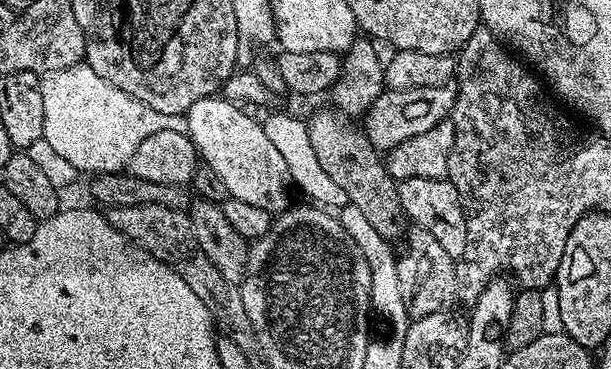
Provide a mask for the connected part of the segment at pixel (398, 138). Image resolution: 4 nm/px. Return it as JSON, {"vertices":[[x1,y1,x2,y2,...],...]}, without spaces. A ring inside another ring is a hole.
{"vertices":[[454,83,437,87,413,87,409,91,397,91,385,88,363,117,363,133,373,148,386,151,413,139,413,135,422,135,425,131,437,127,437,123,448,120,457,99,457,87]]}

